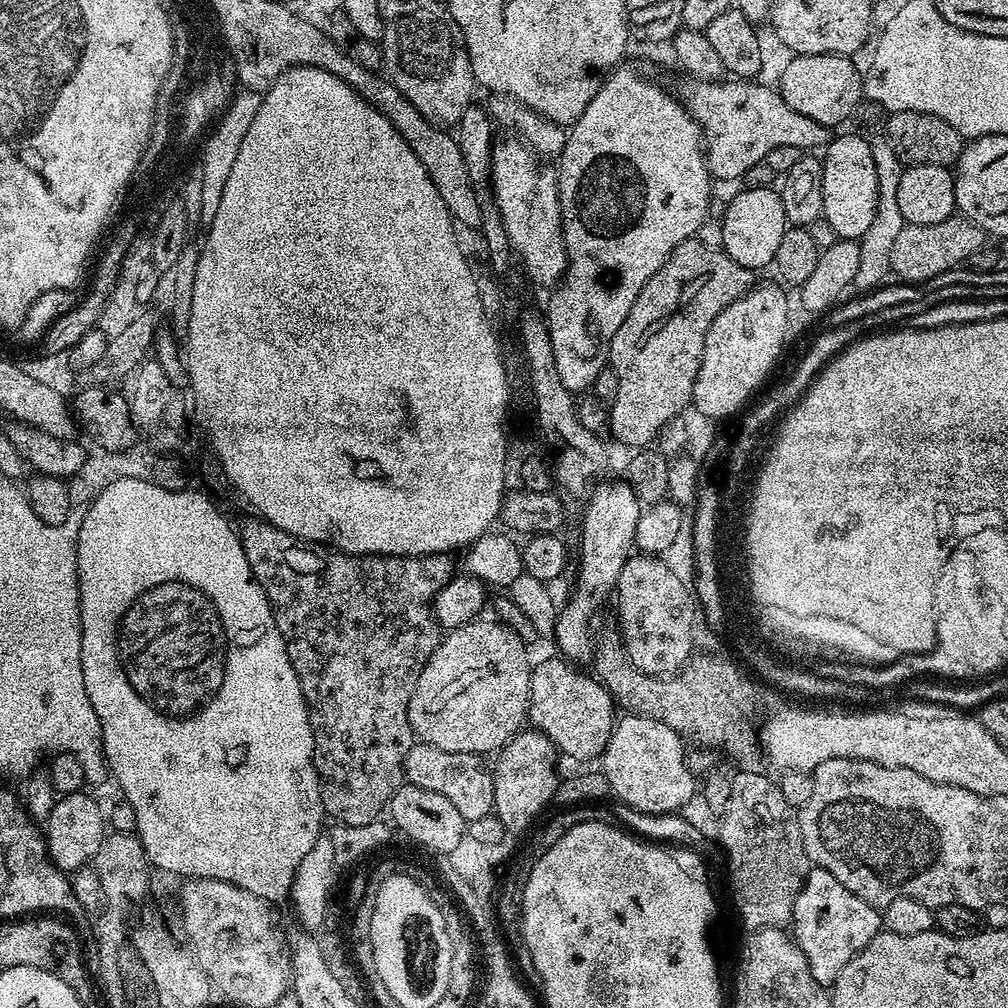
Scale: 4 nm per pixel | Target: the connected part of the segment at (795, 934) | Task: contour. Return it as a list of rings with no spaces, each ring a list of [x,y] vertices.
[[[813,866],[808,871],[806,882],[798,894],[798,902],[794,902],[790,935],[802,950],[802,954],[806,954],[806,962],[810,966],[810,974],[814,974],[814,982],[831,986],[838,978],[842,966],[846,966],[846,962],[850,962],[850,958],[858,955],[881,930],[881,913],[872,905],[862,902],[862,898],[858,898],[858,894],[850,894],[850,890],[846,890],[846,886],[842,886],[842,882],[838,882],[838,878],[834,878],[834,874],[830,874],[830,870],[822,870]]]

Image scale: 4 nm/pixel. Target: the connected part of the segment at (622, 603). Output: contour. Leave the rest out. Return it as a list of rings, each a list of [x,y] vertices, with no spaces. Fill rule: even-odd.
[[[655,555],[629,556],[626,566],[622,566],[622,574],[618,574],[618,582],[614,589],[614,604],[616,600],[616,612],[620,615],[620,628],[624,631],[622,648],[627,653],[634,667],[646,674],[675,674],[692,659],[692,639],[696,636],[696,614],[698,604],[694,599],[693,589],[684,584],[670,567],[663,564]]]

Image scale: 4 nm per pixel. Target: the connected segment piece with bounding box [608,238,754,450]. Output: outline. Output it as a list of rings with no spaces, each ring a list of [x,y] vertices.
[[[693,238],[678,245],[670,254],[670,258],[666,258],[663,266],[650,278],[650,282],[646,282],[646,286],[642,286],[642,294],[638,294],[634,306],[630,306],[630,314],[626,314],[622,326],[618,326],[618,334],[614,334],[614,338],[610,342],[610,354],[608,355],[610,367],[618,374],[618,398],[614,398],[610,405],[610,432],[612,430],[622,443],[629,444],[629,449],[639,450],[651,445],[659,437],[666,422],[677,419],[681,415],[680,411],[692,404],[694,382],[698,378],[702,350],[706,346],[706,330],[710,330],[710,322],[714,322],[714,318],[718,318],[718,314],[722,314],[722,310],[726,310],[726,306],[730,306],[730,302],[742,298],[754,287],[752,276],[754,276],[753,269],[738,266],[738,262],[734,262],[734,258],[727,256],[723,250],[710,250],[710,246],[702,246],[700,240]]]

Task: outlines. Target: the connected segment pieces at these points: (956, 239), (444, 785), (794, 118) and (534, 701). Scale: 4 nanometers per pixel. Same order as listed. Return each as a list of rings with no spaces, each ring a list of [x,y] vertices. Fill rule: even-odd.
[[[953,218],[934,222],[930,226],[905,224],[904,229],[894,241],[893,253],[890,254],[892,265],[898,270],[901,281],[907,277],[917,277],[921,282],[932,280],[951,268],[963,265],[974,254],[974,250],[985,247],[986,236],[970,220]]]
[[[413,742],[404,759],[405,781],[414,786],[422,786],[422,790],[434,790],[434,794],[442,794],[458,809],[465,822],[486,818],[494,812],[493,769],[483,764],[481,757],[475,752],[462,754],[454,750],[438,750],[438,746],[430,746],[423,742]]]
[[[693,78],[678,91],[678,99],[696,120],[700,122],[700,131],[704,142],[704,151],[708,161],[708,171],[717,181],[732,180],[735,176],[744,176],[756,163],[763,161],[778,146],[798,146],[802,150],[823,149],[830,139],[829,129],[825,125],[814,122],[814,118],[806,118],[806,114],[798,114],[780,97],[776,88],[767,88],[757,82],[729,79],[727,82],[708,83]]]
[[[567,659],[544,660],[532,669],[528,714],[533,729],[544,733],[561,753],[592,760],[607,748],[618,723],[618,705],[595,675],[579,672]]]

